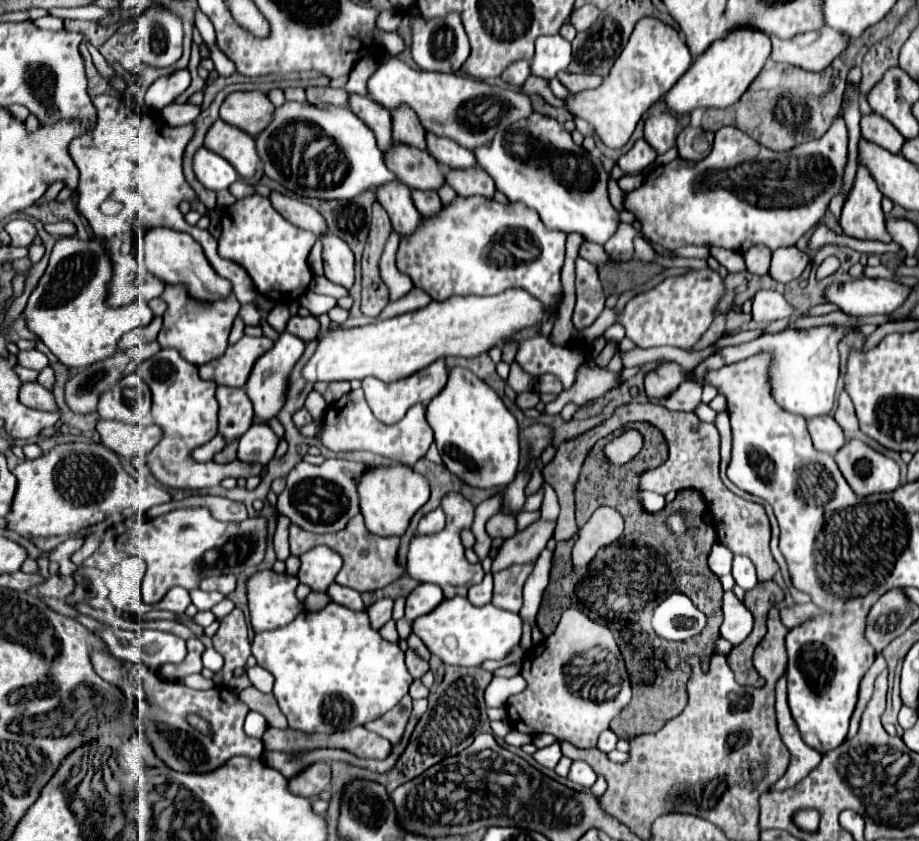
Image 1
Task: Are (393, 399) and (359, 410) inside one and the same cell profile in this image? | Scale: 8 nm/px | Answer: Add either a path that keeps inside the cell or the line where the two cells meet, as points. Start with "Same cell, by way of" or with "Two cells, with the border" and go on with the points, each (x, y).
Two cells, with the border (361, 389), (364, 391), (364, 396), (374, 416), (382, 424), (396, 424), (396, 422), (402, 420), (412, 406), (416, 404), (427, 405)

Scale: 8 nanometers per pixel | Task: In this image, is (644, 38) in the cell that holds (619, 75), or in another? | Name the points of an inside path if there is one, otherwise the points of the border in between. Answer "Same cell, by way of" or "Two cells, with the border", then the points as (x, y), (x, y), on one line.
Same cell, by way of (634, 42)

